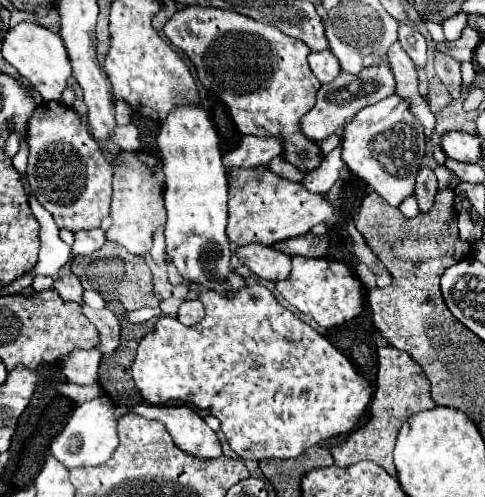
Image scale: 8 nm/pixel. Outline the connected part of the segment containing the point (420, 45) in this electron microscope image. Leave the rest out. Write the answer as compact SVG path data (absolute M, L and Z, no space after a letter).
M400 26L398 40L400 40L402 48L406 50L406 54L414 60L414 64L418 68L424 68L426 66L426 60L428 60L428 54L426 54L428 52L426 38L418 30L414 30L410 26Z

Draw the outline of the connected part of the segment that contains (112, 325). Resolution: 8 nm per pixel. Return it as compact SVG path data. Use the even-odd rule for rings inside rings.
M82 306L84 316L98 328L100 344L98 348L102 354L112 354L120 344L120 316L114 314L110 308L92 310Z

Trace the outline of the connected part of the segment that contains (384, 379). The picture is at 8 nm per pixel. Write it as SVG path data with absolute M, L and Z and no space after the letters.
M394 346L378 348L378 378L376 378L376 394L370 406L370 420L366 426L358 428L354 434L350 434L342 444L334 446L330 452L334 456L334 464L346 468L350 464L370 460L378 466L382 466L386 472L396 478L396 466L392 462L392 450L396 442L396 434L412 414L420 410L430 410L434 408L434 400L430 398L430 382L424 376L422 368L402 350Z

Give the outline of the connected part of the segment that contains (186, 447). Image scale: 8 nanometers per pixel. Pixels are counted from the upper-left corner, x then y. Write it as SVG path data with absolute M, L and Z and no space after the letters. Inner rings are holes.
M134 404L134 406L116 406L114 412L116 412L116 418L122 418L128 412L134 412L148 420L162 420L168 432L172 434L176 446L192 456L200 456L200 458L222 456L222 446L214 430L190 406Z

